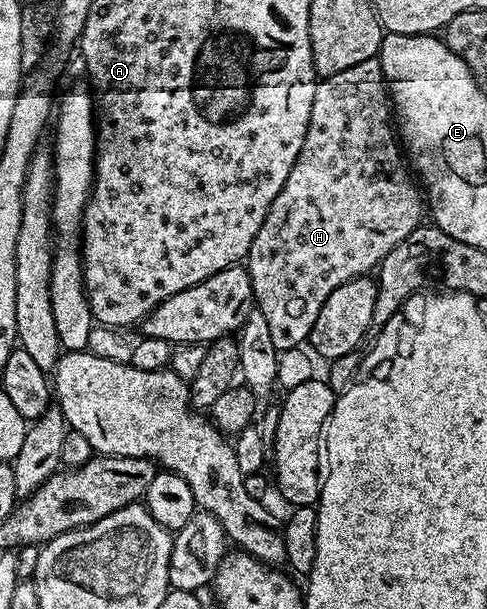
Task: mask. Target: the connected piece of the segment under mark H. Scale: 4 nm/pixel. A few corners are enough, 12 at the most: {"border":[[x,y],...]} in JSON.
{"border":[[377,58],[321,79],[248,255],[281,352],[423,225]]}

